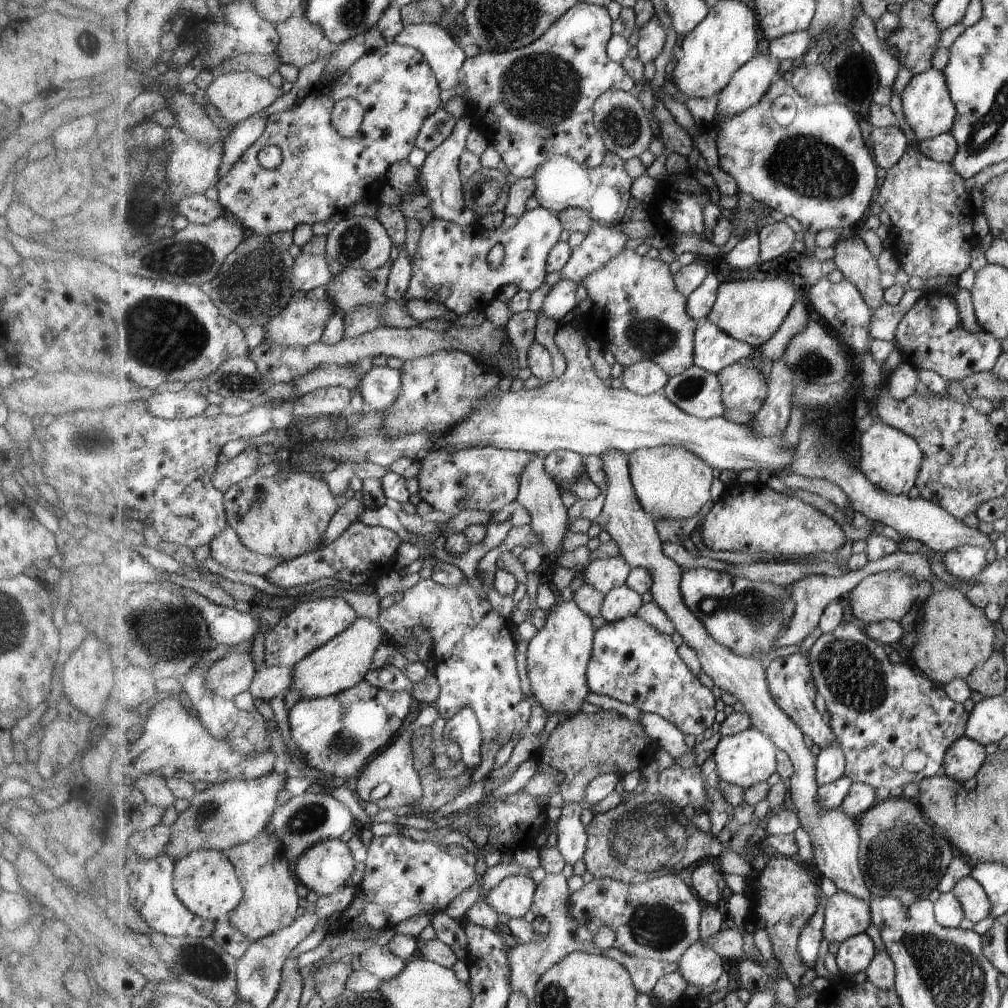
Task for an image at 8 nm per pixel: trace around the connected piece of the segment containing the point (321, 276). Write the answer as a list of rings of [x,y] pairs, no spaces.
[[[299,253],[292,268],[293,288],[306,293],[317,287],[326,287],[334,275],[325,255]]]

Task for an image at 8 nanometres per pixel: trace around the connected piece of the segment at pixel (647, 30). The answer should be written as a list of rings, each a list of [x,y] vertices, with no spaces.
[[[653,16],[639,30],[639,41],[634,48],[639,60],[644,64],[653,62],[663,50],[665,50],[665,40],[667,40],[667,30],[659,24],[656,16]]]

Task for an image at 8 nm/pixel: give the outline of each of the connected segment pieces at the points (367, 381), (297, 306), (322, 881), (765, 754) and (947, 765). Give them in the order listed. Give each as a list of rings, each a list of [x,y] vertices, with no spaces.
[[[372,367],[358,384],[363,400],[373,411],[385,411],[400,397],[403,386],[399,369]]]
[[[305,298],[299,300],[294,299],[293,302],[285,307],[283,312],[274,316],[263,327],[263,337],[286,347],[308,347],[322,340],[326,324],[336,311],[335,304],[329,299],[320,301]]]
[[[333,839],[311,847],[297,860],[293,871],[308,891],[323,896],[341,890],[358,866],[349,845]]]
[[[751,726],[751,728],[739,734],[722,737],[711,756],[716,762],[722,781],[746,789],[769,780],[775,772],[778,772],[778,755],[780,751],[771,738]]]
[[[963,735],[953,743],[944,758],[943,774],[960,783],[966,783],[981,770],[988,754],[985,745]]]

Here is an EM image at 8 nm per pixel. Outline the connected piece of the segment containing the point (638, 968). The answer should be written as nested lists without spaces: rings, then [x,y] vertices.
[[[615,947],[604,950],[604,955],[620,962],[631,973],[633,984],[639,992],[651,995],[655,984],[669,972],[675,972],[680,963],[668,963],[655,959],[642,959],[633,955],[625,954]]]

